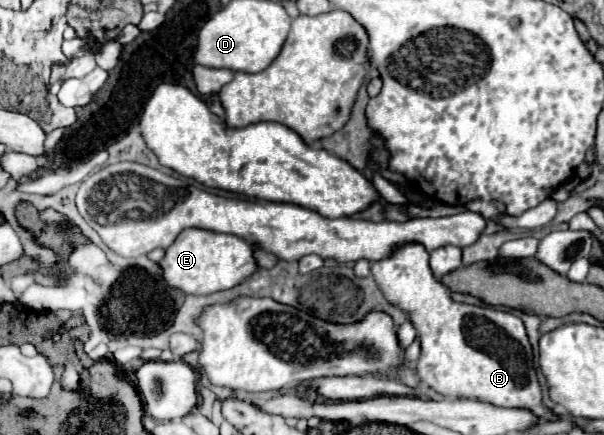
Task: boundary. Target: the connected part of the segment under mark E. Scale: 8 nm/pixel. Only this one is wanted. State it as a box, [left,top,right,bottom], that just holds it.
[159,228,259,296]

